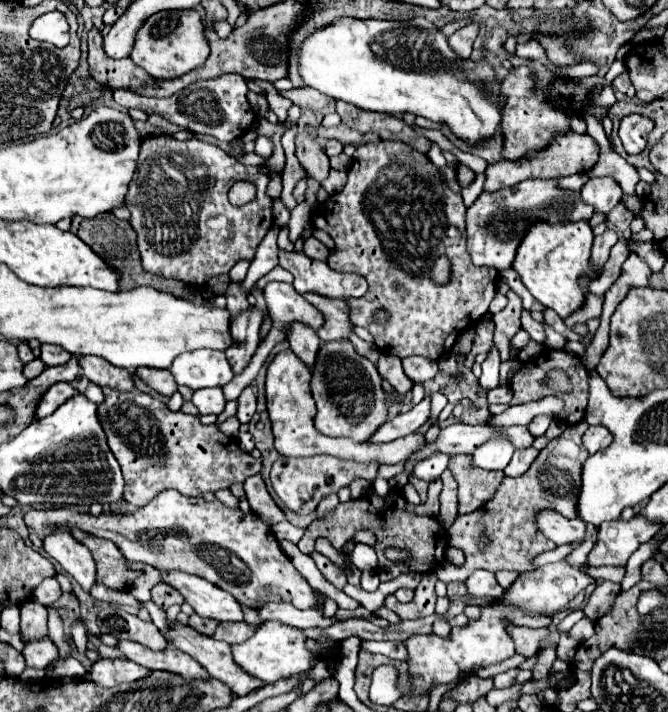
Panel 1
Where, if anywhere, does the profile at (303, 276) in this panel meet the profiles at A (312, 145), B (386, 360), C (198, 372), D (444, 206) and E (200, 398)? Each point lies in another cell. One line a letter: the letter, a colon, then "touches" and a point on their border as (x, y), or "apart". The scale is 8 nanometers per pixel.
A: apart
B: apart
C: apart
D: touches (352, 273)
E: apart

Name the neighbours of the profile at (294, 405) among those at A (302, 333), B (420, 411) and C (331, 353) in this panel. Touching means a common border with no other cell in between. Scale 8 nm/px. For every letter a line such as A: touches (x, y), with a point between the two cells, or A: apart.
A: touches (299, 358)
B: touches (392, 440)
C: touches (315, 413)

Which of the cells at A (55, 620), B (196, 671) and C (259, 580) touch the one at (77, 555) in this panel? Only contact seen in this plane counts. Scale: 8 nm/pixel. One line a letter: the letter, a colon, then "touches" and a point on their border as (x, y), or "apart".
A: apart
B: apart
C: touches (56, 530)

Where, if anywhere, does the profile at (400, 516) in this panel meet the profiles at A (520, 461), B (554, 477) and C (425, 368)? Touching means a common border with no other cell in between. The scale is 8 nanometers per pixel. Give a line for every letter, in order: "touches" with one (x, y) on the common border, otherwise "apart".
A: apart
B: touches (447, 538)
C: apart

